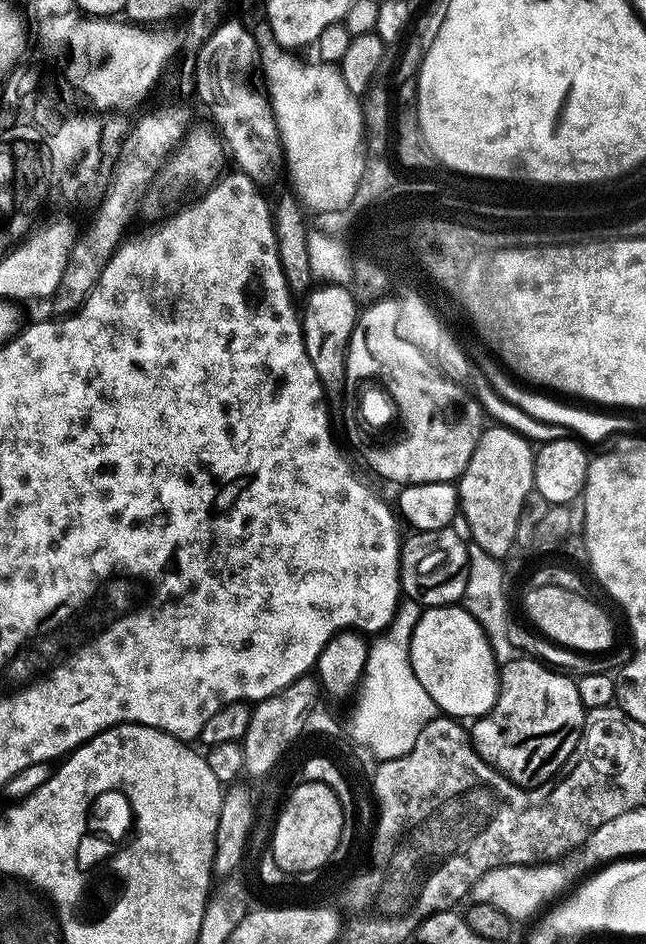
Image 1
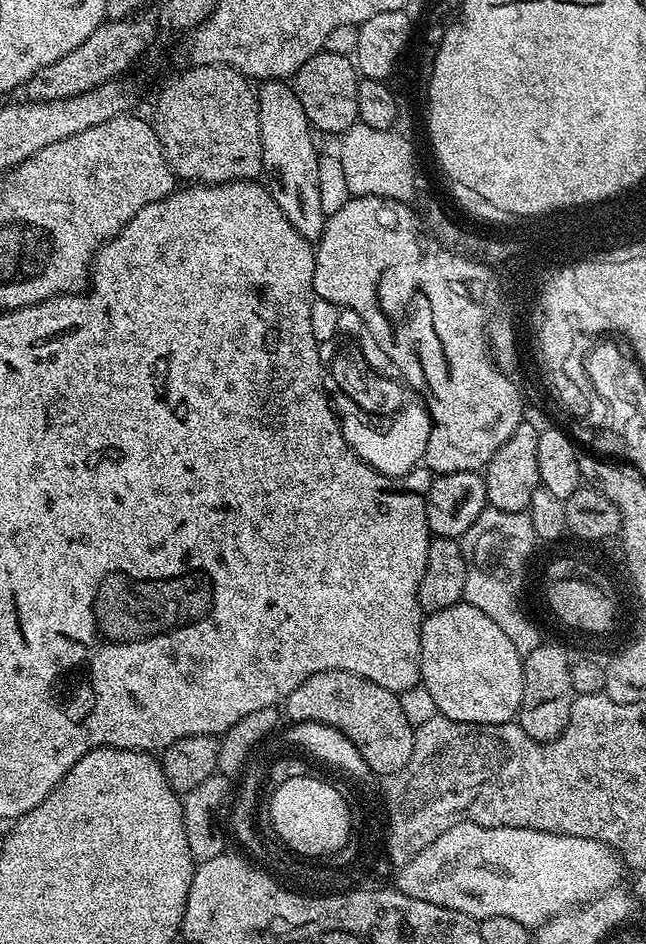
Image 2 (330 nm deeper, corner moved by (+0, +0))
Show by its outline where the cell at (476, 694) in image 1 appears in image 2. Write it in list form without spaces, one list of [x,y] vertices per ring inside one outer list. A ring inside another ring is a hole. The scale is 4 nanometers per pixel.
[[[461,602],[446,610],[438,610],[423,617],[420,626],[420,679],[423,688],[430,690],[430,698],[434,698],[439,715],[467,724],[506,724],[515,721],[520,710],[524,693],[524,661],[522,653],[516,649],[514,642],[510,642],[510,638],[506,638],[502,626],[498,626],[498,622],[494,622],[494,618],[486,618],[486,614],[482,614],[482,610],[478,610],[473,604]]]

